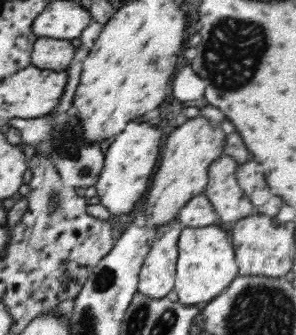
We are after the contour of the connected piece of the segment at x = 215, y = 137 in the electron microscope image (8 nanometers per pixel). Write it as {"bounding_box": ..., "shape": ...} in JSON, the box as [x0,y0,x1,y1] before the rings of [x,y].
{"bounding_box":[133,117,227,229],"shape":[[[195,117],[188,119],[181,127],[175,127],[165,141],[161,163],[157,173],[151,177],[149,193],[143,205],[143,213],[133,220],[133,224],[151,229],[166,226],[167,223],[178,219],[182,207],[196,195],[204,192],[207,187],[209,166],[213,161],[222,157],[225,150],[225,139],[227,133],[221,127],[213,127],[209,119]]]}

